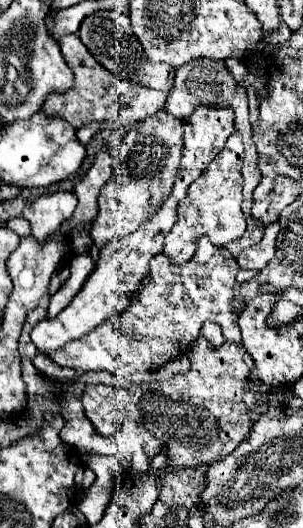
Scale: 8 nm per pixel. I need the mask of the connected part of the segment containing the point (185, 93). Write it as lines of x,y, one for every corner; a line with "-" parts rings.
195,60
195,64
185,64
183,68
177,70
175,76
175,86
169,92
167,98
167,112
171,112
175,118
181,120
187,118
193,113
197,106
213,106
213,108
231,108
235,112
235,130
239,132
239,136
243,138
245,144
245,166
243,166
243,178
245,178
245,204
249,208
251,204
251,190
257,186
259,182
259,170
257,170
257,150
251,138
251,124
249,124
249,110
247,110
247,94
243,92
243,88
239,88
237,80
233,80
233,76
227,72
225,64
221,60
211,62
211,60

